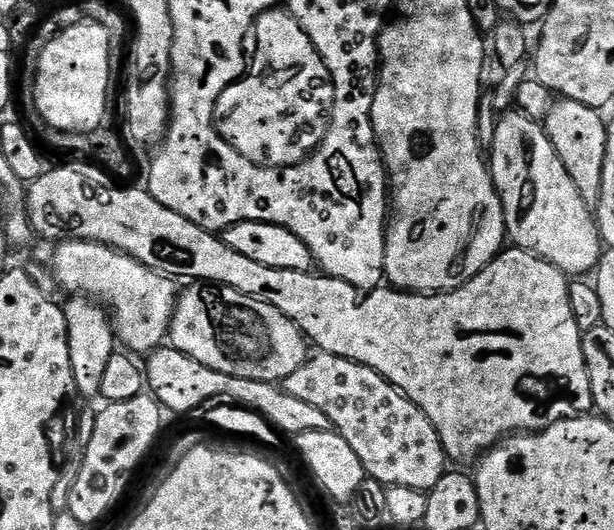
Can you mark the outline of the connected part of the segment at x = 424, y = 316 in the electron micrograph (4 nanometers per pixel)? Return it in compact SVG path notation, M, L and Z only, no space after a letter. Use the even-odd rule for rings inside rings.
M70 160L70 165L61 165L50 167L47 175L42 175L39 179L28 182L26 192L26 203L29 210L29 224L32 225L38 238L60 243L69 238L76 238L78 241L94 241L100 245L110 245L113 249L118 249L120 253L125 253L128 257L133 257L139 263L143 263L148 269L153 269L156 273L163 273L167 277L180 279L180 277L193 277L197 283L212 283L220 287L226 285L243 295L251 295L263 303L271 303L275 311L283 311L287 319L291 319L305 334L306 338L320 352L339 355L343 359L351 359L355 363L363 363L363 367L371 367L371 371L379 371L383 379L387 379L415 407L419 407L431 419L435 431L445 448L446 458L453 461L473 461L485 456L494 445L501 444L507 437L512 437L522 431L536 431L546 429L562 419L571 419L572 417L586 416L593 409L593 392L591 391L591 379L587 375L587 363L583 357L583 347L581 346L582 331L579 323L575 319L573 310L573 296L569 294L570 278L559 267L547 263L536 253L529 253L525 249L516 247L506 247L502 249L493 262L479 275L475 275L470 281L462 281L456 289L446 289L440 293L410 293L404 289L394 289L392 287L378 287L364 295L362 290L355 288L351 283L343 279L327 277L317 271L304 273L303 271L283 271L279 267L263 267L263 263L255 263L255 259L247 259L247 255L239 255L239 251L231 251L227 243L218 234L209 233L203 227L195 227L191 219L183 219L176 211L171 211L163 207L149 194L148 188L141 189L124 189L116 180L105 182L101 181L107 177L106 170L84 160Z

